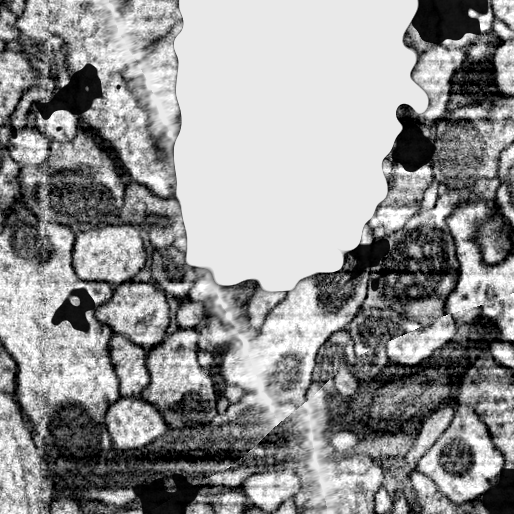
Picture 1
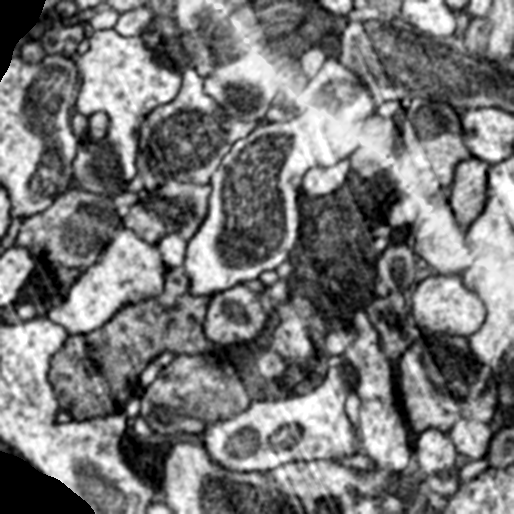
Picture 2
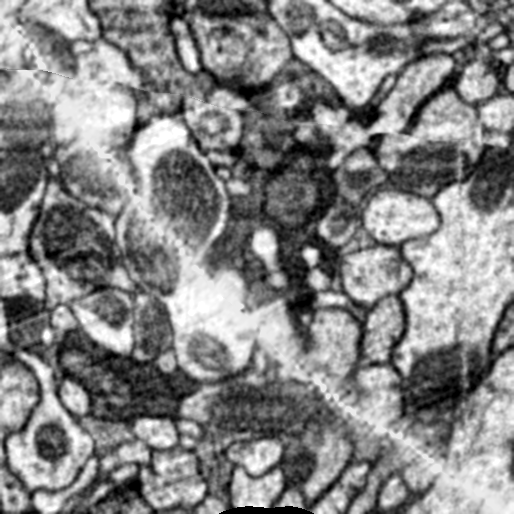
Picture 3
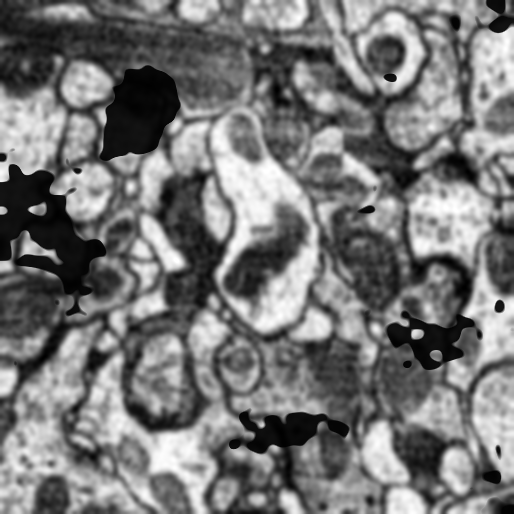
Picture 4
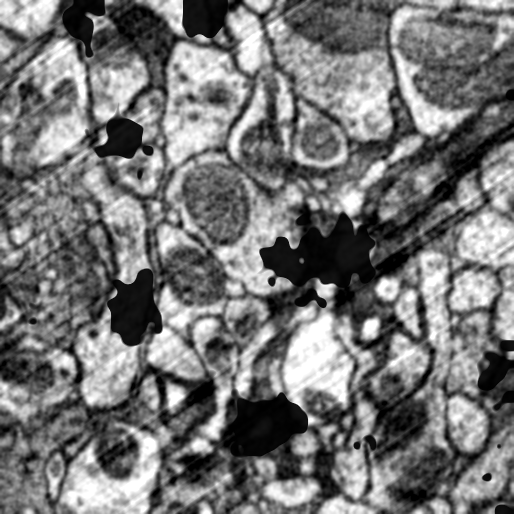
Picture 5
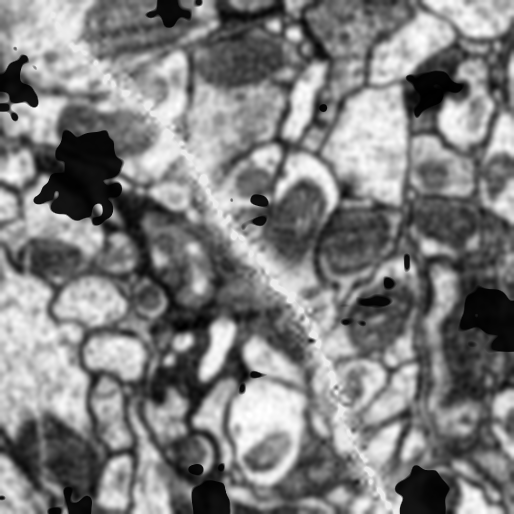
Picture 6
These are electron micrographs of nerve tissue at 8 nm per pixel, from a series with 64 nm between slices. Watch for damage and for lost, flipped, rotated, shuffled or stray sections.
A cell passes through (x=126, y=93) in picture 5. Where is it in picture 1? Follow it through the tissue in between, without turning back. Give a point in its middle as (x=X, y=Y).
(x=513, y=63)

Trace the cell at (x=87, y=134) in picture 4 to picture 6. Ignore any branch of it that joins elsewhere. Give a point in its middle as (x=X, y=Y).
(x=106, y=401)

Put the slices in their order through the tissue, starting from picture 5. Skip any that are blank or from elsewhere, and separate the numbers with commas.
5, 6, 3, 2, 1, 4

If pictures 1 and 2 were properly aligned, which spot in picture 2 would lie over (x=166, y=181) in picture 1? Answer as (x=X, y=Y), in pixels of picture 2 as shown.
(x=365, y=343)

